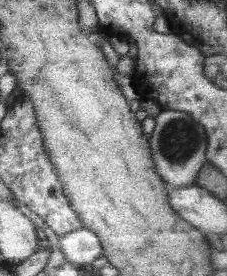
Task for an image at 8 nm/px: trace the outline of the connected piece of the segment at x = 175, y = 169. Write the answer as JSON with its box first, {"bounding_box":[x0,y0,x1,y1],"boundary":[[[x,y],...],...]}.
{"bounding_box":[152,109,210,190],"boundary":[[[172,109],[163,111],[158,116],[158,128],[152,136],[152,151],[154,151],[159,173],[167,181],[168,188],[172,190],[197,184],[200,172],[209,161],[210,143],[207,128],[201,121],[196,120],[192,113]]]}

